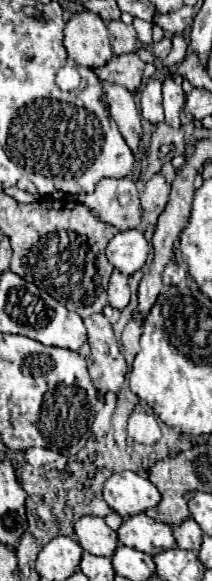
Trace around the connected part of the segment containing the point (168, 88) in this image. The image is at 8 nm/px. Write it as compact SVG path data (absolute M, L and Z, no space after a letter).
M168 76L162 82L162 94L164 94L164 114L166 114L166 124L172 128L180 128L180 112L184 106L184 90L172 76Z

